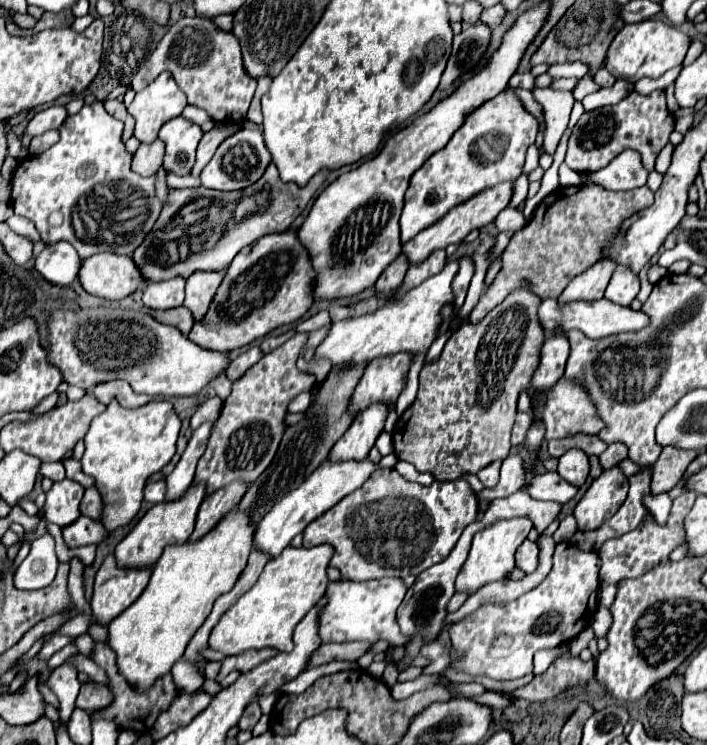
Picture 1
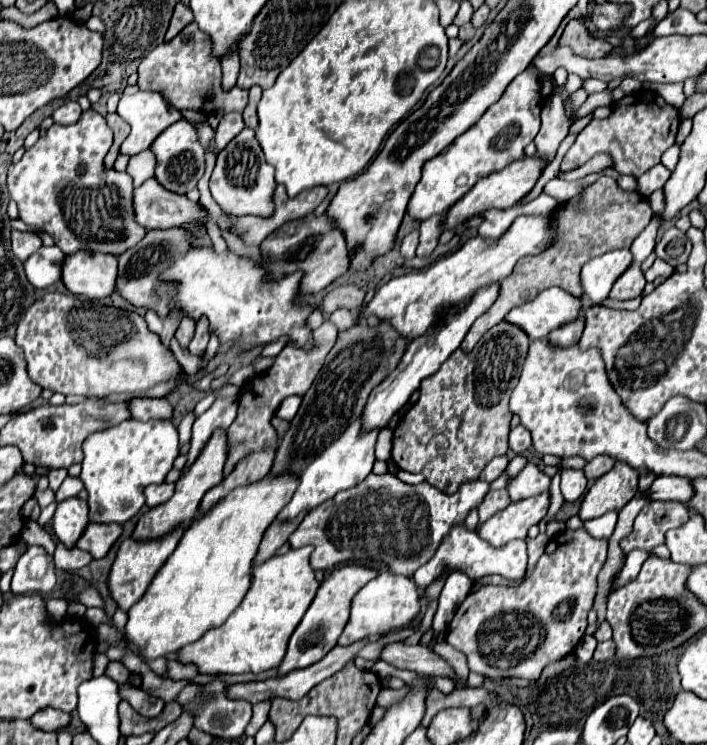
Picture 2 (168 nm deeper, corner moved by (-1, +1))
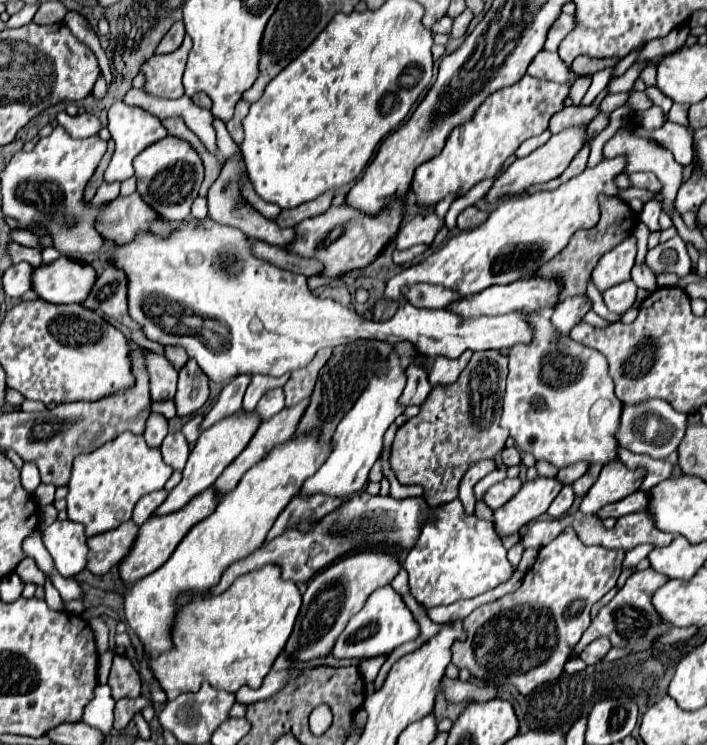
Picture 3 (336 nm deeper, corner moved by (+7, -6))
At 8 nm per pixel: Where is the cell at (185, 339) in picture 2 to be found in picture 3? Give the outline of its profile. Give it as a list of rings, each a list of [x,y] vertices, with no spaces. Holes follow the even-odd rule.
[[[166,346],[164,350],[166,350],[166,358],[172,362],[172,366],[174,366],[176,370],[180,370],[182,364],[186,364],[188,354],[186,354],[186,350],[184,350],[182,346]]]

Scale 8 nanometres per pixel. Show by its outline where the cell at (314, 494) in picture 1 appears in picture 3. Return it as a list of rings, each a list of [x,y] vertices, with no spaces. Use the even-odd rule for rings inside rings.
[[[394,356],[394,360],[390,360],[390,368],[386,368],[382,376],[374,376],[374,380],[370,380],[370,388],[362,392],[362,396],[358,398],[358,404],[354,404],[354,408],[342,418],[342,424],[338,424],[330,440],[330,454],[326,456],[318,472],[302,484],[298,492],[300,498],[308,498],[314,494],[324,494],[332,498],[348,498],[350,494],[356,494],[358,490],[366,486],[368,472],[382,452],[384,432],[396,420],[396,416],[404,412],[404,406],[398,404],[398,396],[402,394],[404,384],[406,384],[404,370],[400,368],[398,358]]]

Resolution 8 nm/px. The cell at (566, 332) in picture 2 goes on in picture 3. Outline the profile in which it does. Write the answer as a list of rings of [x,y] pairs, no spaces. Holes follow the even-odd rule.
[[[574,296],[574,298],[568,298],[566,302],[560,302],[552,314],[552,324],[556,332],[568,334],[590,308],[592,308],[592,302],[588,300],[588,296]]]

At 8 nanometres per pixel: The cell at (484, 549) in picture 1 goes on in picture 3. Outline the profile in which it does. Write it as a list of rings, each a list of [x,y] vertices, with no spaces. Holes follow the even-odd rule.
[[[536,478],[532,482],[524,482],[518,496],[494,510],[494,532],[498,538],[518,534],[520,528],[524,528],[530,520],[544,514],[560,488],[562,484],[558,484],[554,478]]]

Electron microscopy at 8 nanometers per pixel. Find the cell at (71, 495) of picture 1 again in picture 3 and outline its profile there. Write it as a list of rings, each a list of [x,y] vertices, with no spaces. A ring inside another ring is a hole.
[[[56,520],[42,532],[42,540],[54,560],[56,570],[64,578],[72,578],[84,570],[88,546],[82,524],[72,520]]]

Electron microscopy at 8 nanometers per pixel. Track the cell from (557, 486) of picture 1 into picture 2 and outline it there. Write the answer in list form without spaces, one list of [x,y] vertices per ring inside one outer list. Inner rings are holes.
[[[528,463],[516,477],[508,483],[508,495],[512,501],[534,497],[550,487],[550,477],[546,477],[534,463]]]

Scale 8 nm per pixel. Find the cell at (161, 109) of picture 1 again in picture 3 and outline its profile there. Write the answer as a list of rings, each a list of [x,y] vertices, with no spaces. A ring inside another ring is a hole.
[[[114,102],[112,108],[108,110],[108,130],[110,130],[110,136],[112,136],[114,142],[116,142],[116,152],[114,152],[110,164],[108,164],[106,172],[104,172],[106,182],[114,182],[114,180],[116,180],[116,182],[122,182],[122,180],[134,176],[132,160],[134,160],[144,148],[148,148],[150,144],[162,140],[162,138],[168,134],[166,128],[162,126],[160,118],[156,118],[154,114],[150,114],[150,112],[146,112],[146,110],[138,108],[138,106],[128,106],[128,104],[124,104],[124,102]]]

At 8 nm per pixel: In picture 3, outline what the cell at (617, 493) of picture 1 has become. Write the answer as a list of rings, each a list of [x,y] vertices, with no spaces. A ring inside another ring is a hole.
[[[620,460],[604,464],[598,480],[580,502],[582,514],[598,514],[606,504],[618,502],[640,488],[644,470],[630,470]]]

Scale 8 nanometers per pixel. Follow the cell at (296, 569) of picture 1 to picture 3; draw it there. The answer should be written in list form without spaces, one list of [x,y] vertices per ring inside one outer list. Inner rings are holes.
[[[276,564],[238,576],[220,596],[197,598],[178,612],[174,648],[152,660],[150,668],[168,700],[182,692],[198,692],[202,682],[218,690],[236,692],[240,686],[258,688],[292,632],[302,594],[292,580],[284,580]]]

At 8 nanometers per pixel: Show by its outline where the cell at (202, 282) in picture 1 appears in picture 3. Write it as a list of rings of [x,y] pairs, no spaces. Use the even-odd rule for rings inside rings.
[[[190,358],[178,372],[176,410],[178,416],[190,416],[198,412],[208,400],[208,376],[198,368],[198,362]]]

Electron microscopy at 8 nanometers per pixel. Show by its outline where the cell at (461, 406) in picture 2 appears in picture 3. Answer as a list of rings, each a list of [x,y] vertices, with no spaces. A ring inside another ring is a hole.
[[[484,350],[474,352],[468,366],[462,370],[454,384],[438,384],[432,388],[426,402],[420,406],[418,416],[404,422],[394,438],[390,466],[400,480],[400,484],[420,484],[424,488],[424,498],[430,506],[448,504],[458,496],[458,484],[464,472],[476,464],[478,460],[494,458],[498,452],[504,450],[508,432],[500,428],[500,414],[502,414],[502,396],[506,388],[508,376],[508,356],[500,350]]]

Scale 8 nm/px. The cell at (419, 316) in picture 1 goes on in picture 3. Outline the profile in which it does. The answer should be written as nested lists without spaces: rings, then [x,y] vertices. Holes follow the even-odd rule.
[[[624,158],[602,160],[598,166],[586,168],[580,176],[574,176],[556,190],[500,200],[498,208],[482,226],[460,232],[438,252],[388,280],[384,300],[404,304],[408,302],[404,288],[420,282],[438,284],[466,296],[494,284],[510,284],[512,280],[528,278],[538,266],[556,256],[576,230],[592,228],[598,222],[598,194],[618,194],[614,176],[624,170],[624,164]]]

